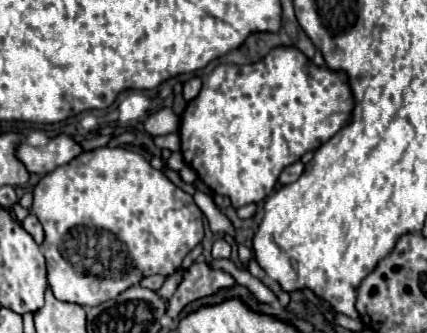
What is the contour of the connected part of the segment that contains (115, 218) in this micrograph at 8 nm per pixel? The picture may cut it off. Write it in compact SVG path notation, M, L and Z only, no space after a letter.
M122 147L86 151L44 175L34 187L34 205L30 211L44 227L42 253L46 257L52 293L60 301L80 303L84 307L116 297L146 275L172 275L204 237L202 211L196 207L192 195L178 189L142 155Z

